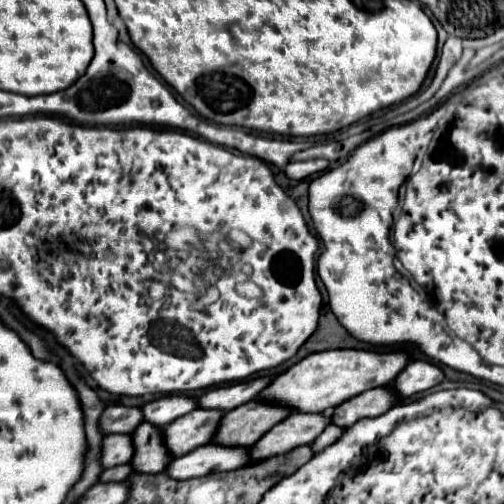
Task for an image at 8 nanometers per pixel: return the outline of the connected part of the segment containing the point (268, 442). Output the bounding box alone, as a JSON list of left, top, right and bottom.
[253,412,329,462]

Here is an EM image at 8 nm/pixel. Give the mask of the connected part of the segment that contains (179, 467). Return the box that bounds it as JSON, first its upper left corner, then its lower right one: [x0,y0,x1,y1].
[165,444,249,480]

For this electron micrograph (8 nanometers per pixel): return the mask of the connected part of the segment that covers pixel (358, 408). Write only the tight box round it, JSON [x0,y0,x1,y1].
[331,386,399,428]

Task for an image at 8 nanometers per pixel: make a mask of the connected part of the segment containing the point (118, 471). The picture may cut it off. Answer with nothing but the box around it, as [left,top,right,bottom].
[99,464,133,482]

